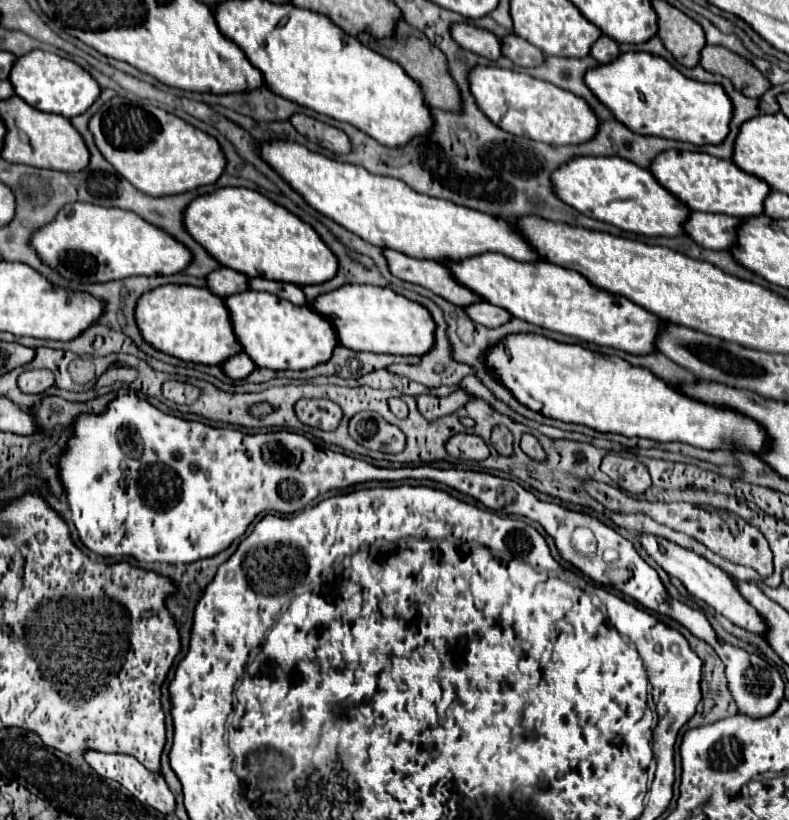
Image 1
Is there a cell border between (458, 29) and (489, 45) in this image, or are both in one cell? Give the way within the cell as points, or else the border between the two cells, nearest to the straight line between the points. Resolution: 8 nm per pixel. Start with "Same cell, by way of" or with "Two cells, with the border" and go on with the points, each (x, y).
Same cell, by way of (470, 40)

